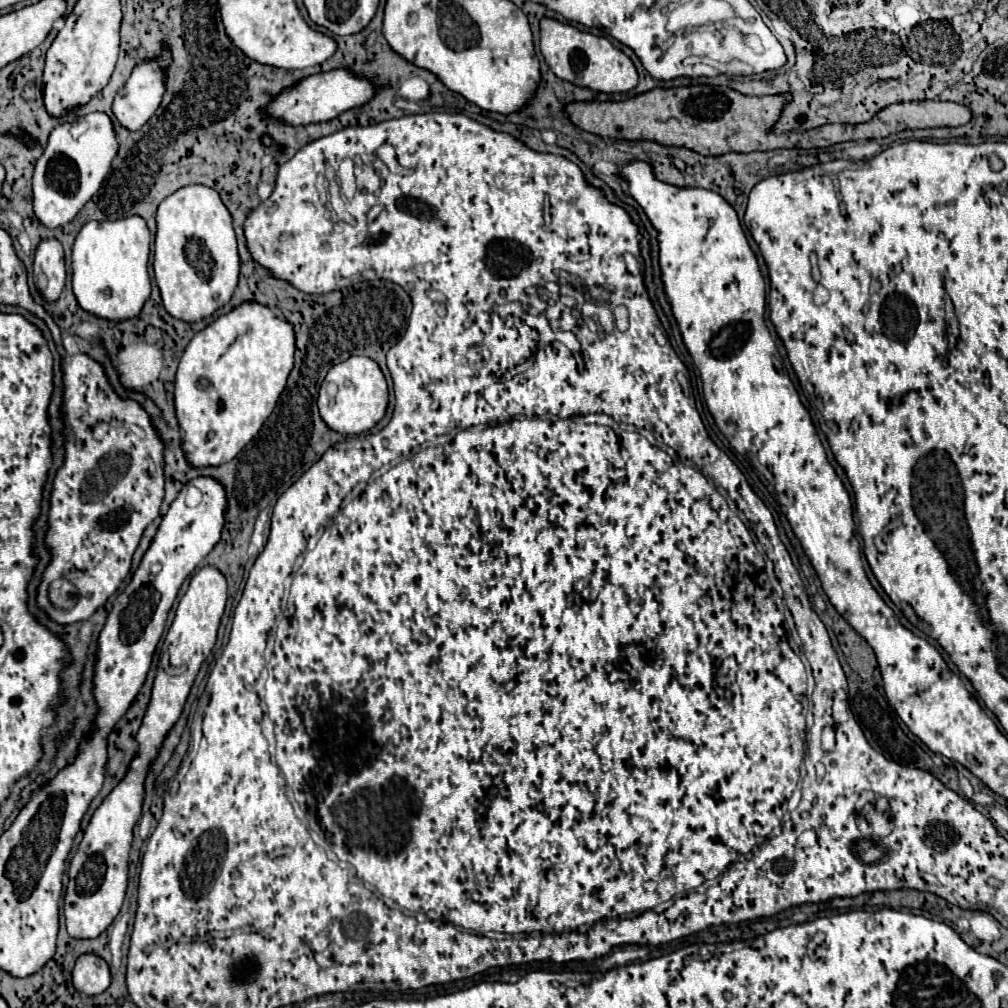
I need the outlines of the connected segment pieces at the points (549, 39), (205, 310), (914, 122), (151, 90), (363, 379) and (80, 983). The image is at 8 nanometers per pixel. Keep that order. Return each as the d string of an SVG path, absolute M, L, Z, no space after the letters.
M542 18L540 22L540 50L550 66L550 70L576 86L590 88L594 92L606 92L606 94L616 94L616 92L628 92L638 84L638 74L632 64L632 60L622 54L618 48L610 44L604 36L594 36L588 32L580 32L578 28L570 24L562 24L558 20Z
M202 184L184 186L158 206L156 224L152 266L166 312L184 322L210 316L232 298L240 272L232 216L220 194Z
M922 100L922 102L902 102L886 106L882 112L878 112L870 122L856 126L856 140L866 138L886 138L890 134L908 130L908 128L938 128L938 126L962 126L968 124L972 118L972 112L968 106L956 104L956 102L942 102L942 100Z
M164 42L162 48L160 48L160 52L158 52L156 56L144 58L144 60L140 60L140 62L134 66L128 82L126 82L124 88L116 94L114 104L112 104L114 116L122 122L122 126L126 126L128 130L138 130L138 128L142 128L142 126L148 122L148 118L158 110L158 104L162 102L162 96L164 96L164 92L166 92L166 76L168 76L168 68L172 66L172 62L174 62L174 58L172 58L172 48L170 48L170 44Z
M350 356L350 360L336 364L318 392L318 408L322 420L336 432L356 436L374 428L388 408L388 384L380 366L366 356Z
M84 954L76 960L76 966L72 970L72 982L78 994L102 994L110 986L110 968L102 958Z

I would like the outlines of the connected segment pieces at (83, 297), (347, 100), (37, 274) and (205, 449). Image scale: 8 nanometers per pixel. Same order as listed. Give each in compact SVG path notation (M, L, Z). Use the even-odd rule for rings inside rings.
M130 216L122 220L106 222L86 222L78 232L72 246L72 288L78 304L100 318L108 320L128 320L140 314L144 302L150 296L150 276L148 276L148 254L150 254L150 230L140 216ZM104 288L110 288L112 294L106 296Z
M330 70L322 74L314 74L292 88L286 88L274 102L268 106L268 114L274 118L282 118L286 124L312 124L312 122L326 122L342 114L344 110L356 108L366 104L374 96L374 86L364 80L352 76L348 70Z
M42 240L34 252L34 284L44 300L58 300L66 282L64 250L60 240Z
M254 300L238 304L228 314L218 316L188 342L176 372L174 402L180 428L184 430L182 448L190 464L198 468L220 466L232 460L260 432L294 368L294 352L294 324L278 318L272 308L266 308L266 304L254 304Z

